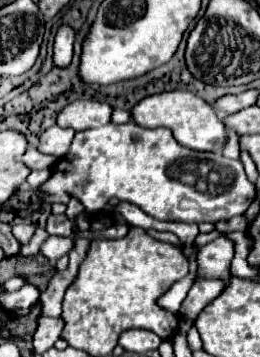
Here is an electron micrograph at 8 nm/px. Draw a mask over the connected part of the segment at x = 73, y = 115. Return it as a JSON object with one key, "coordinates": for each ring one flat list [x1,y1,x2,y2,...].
{"coordinates":[[74,100,58,114,58,126,74,128,74,130,98,128,110,122,110,114,112,114,112,108,106,102]]}

